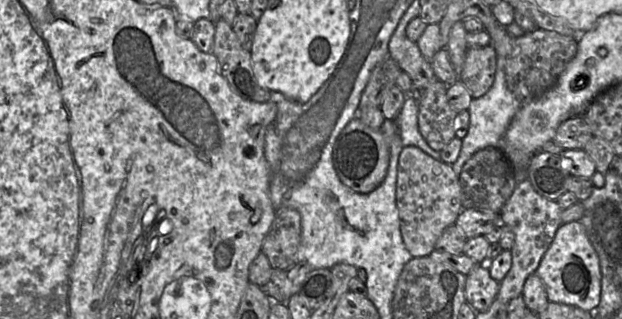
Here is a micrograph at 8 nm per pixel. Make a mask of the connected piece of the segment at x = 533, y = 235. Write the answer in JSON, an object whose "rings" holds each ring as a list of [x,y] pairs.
{"rings":[[[528,178],[517,183],[512,195],[500,211],[501,222],[508,225],[514,233],[511,268],[499,282],[496,299],[508,303],[511,299],[522,295],[526,278],[534,273],[552,243],[555,233],[562,223],[563,209],[556,200],[550,200],[537,193]]]}

